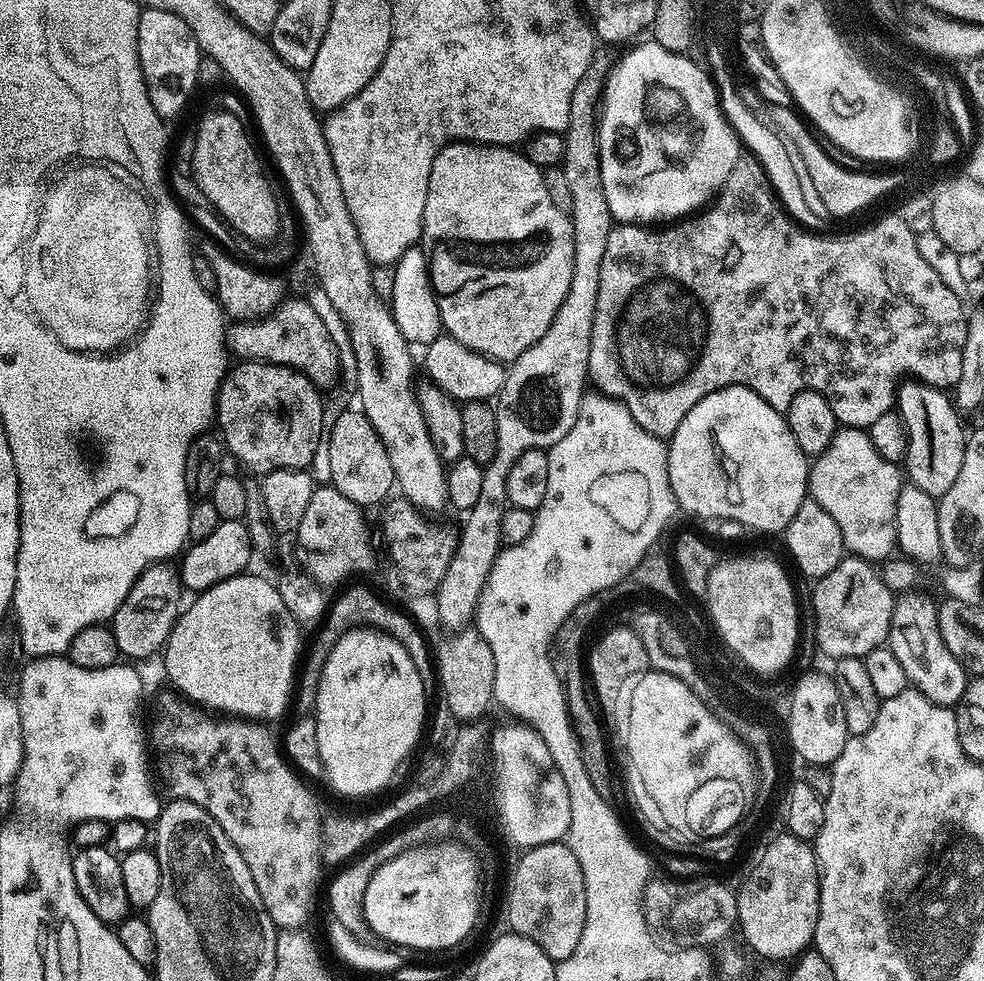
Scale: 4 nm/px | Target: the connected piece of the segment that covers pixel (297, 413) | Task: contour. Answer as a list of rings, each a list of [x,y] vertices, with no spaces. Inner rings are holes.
[[[245,360],[237,363],[236,365],[229,367],[224,380],[220,383],[220,393],[216,396],[216,418],[215,423],[220,424],[219,431],[222,433],[223,443],[226,445],[227,451],[232,452],[249,468],[248,472],[252,474],[263,474],[265,472],[273,472],[274,470],[282,470],[283,468],[299,468],[301,470],[307,469],[308,463],[316,456],[316,451],[321,451],[322,448],[322,437],[326,432],[326,420],[324,424],[324,404],[320,401],[322,396],[321,389],[317,388],[311,380],[297,372],[295,368],[289,368],[283,364],[265,364],[263,362],[257,362],[254,360]]]

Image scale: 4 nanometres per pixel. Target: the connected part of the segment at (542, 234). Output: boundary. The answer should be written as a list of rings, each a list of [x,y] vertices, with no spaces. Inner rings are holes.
[[[471,142],[447,144],[438,154],[438,158],[434,158],[434,166],[430,170],[430,186],[426,190],[426,210],[422,222],[422,240],[426,245],[428,273],[432,275],[432,288],[437,294],[436,301],[443,331],[454,337],[462,346],[483,356],[489,356],[491,360],[511,362],[524,353],[527,348],[534,346],[534,342],[538,342],[538,338],[542,338],[542,334],[546,334],[546,330],[550,330],[551,323],[557,322],[565,307],[564,299],[570,290],[570,282],[574,274],[572,221],[569,213],[558,210],[558,206],[554,206],[550,193],[546,190],[543,171],[537,164],[530,162],[523,151],[512,146],[495,144]]]

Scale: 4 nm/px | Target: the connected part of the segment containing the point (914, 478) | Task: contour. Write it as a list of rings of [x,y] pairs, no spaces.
[[[919,382],[901,383],[898,389],[898,411],[908,429],[907,479],[926,490],[926,494],[937,498],[944,496],[946,490],[954,486],[958,470],[962,470],[966,428],[960,425],[961,413],[947,391]]]

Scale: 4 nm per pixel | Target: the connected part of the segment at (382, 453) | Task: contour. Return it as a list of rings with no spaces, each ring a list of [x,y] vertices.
[[[355,411],[338,413],[336,421],[333,424],[331,421],[327,429],[328,472],[332,475],[330,484],[358,505],[369,506],[368,504],[376,503],[379,505],[389,499],[388,491],[391,488],[393,491],[396,475],[390,466],[386,446],[382,446],[382,438],[378,438],[374,426],[370,426],[363,411]]]

